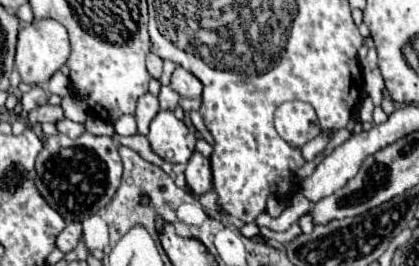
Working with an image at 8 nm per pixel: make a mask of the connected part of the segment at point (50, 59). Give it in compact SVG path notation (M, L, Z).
M40 20L34 24L24 26L18 32L18 46L16 46L16 68L22 76L22 82L30 86L46 84L54 72L58 72L70 56L70 42L66 28L56 20Z

